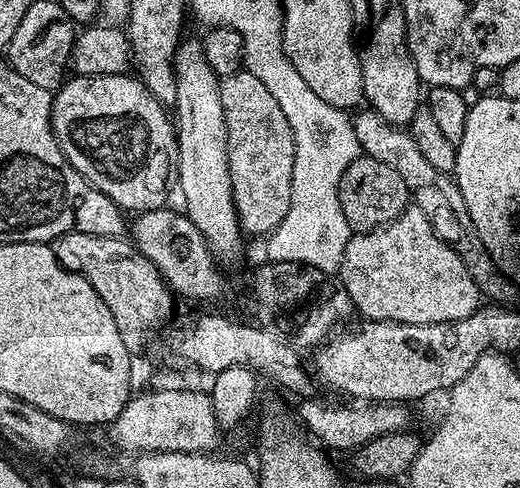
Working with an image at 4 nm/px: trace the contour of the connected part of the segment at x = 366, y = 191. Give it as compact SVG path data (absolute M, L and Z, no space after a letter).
M362 154L355 162L351 162L351 166L347 166L347 170L343 170L343 178L339 178L339 206L354 233L370 232L372 228L381 228L391 223L400 212L410 207L410 204L411 193L407 182L403 182L403 178L399 178L397 171L387 162L379 162Z

